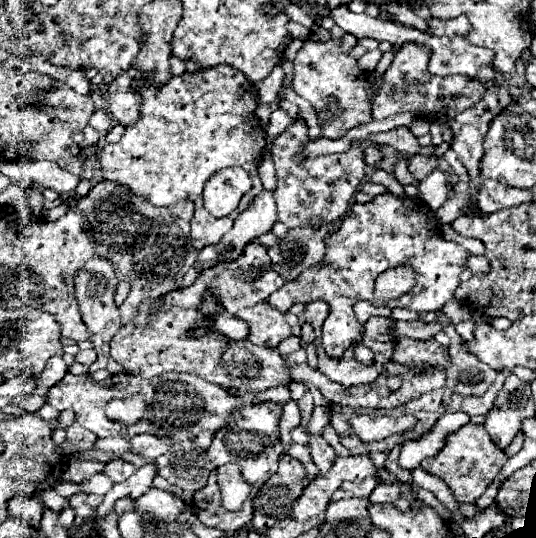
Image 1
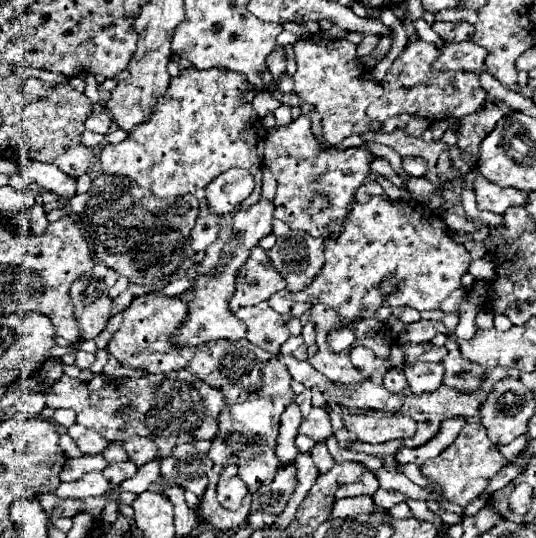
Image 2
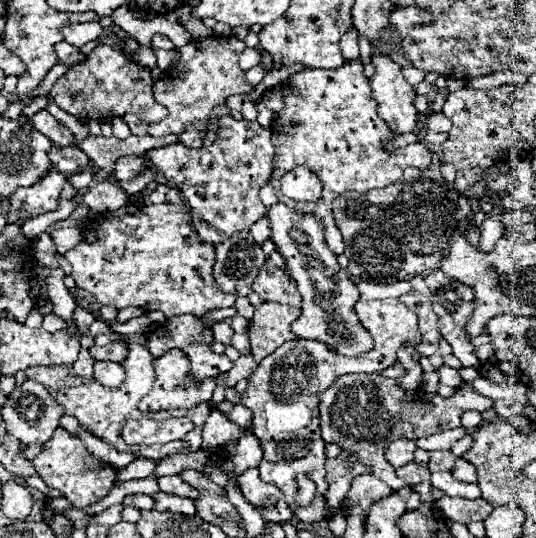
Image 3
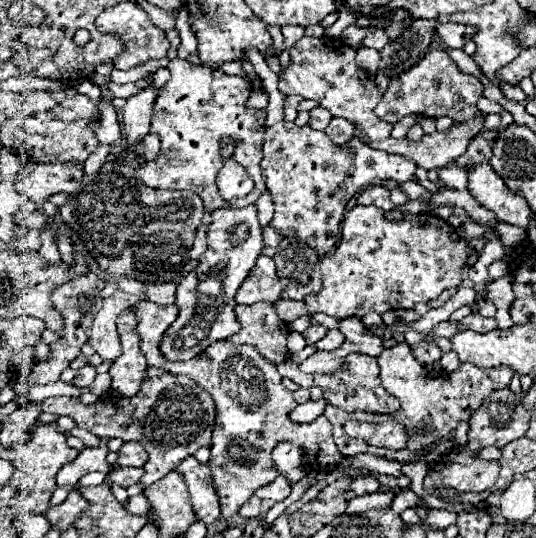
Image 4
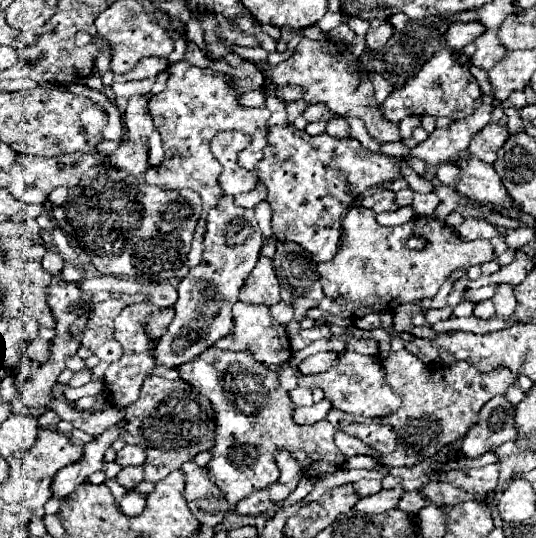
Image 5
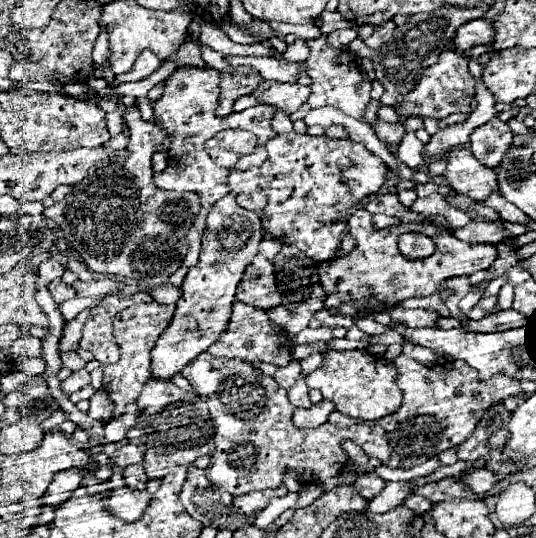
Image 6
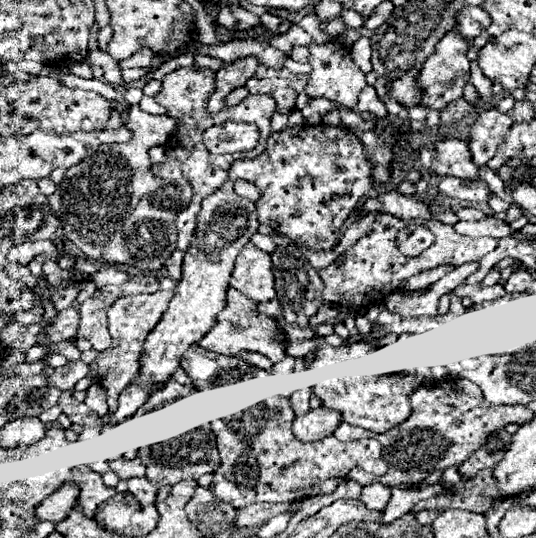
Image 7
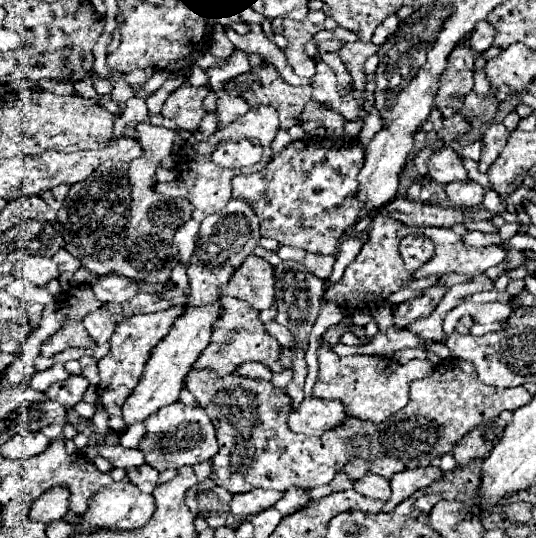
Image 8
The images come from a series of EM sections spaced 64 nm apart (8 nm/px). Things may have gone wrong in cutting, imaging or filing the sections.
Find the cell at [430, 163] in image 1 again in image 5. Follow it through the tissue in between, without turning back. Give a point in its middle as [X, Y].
[311, 180]

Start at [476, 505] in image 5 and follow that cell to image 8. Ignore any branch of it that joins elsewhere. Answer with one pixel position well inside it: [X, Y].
[469, 533]

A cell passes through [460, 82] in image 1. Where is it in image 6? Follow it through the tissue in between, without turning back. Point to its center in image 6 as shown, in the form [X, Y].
[447, 88]

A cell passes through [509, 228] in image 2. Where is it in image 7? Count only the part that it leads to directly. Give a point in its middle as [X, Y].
[521, 281]

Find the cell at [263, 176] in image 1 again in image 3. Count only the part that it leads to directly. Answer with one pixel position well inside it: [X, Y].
[266, 194]

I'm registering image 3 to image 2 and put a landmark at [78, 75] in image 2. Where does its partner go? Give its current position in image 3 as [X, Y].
[457, 75]

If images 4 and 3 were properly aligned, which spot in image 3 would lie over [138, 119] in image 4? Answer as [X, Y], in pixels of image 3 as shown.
[397, 119]

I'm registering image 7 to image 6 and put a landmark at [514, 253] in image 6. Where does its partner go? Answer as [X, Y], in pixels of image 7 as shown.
[511, 242]

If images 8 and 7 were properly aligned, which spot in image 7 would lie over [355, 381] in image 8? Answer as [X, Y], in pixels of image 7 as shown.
[357, 389]

